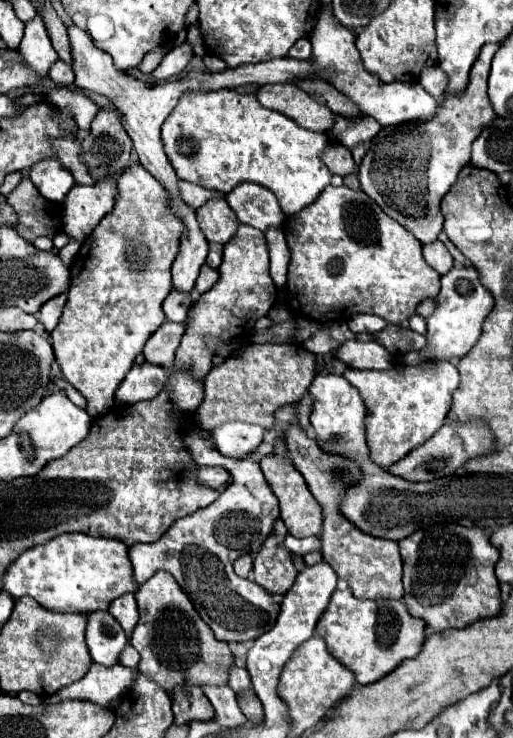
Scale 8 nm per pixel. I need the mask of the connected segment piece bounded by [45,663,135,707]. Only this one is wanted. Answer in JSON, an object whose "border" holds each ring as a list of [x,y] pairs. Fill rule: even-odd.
{"border":[[[91,663],[83,679],[59,689],[53,695],[45,697],[45,703],[59,703],[65,699],[87,699],[101,707],[117,707],[117,701],[131,689],[135,671],[123,665],[97,665]]]}

